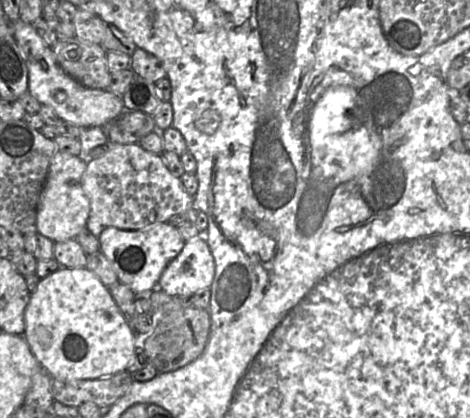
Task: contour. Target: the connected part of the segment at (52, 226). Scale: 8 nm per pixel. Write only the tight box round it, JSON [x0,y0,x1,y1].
[37,150,90,242]

